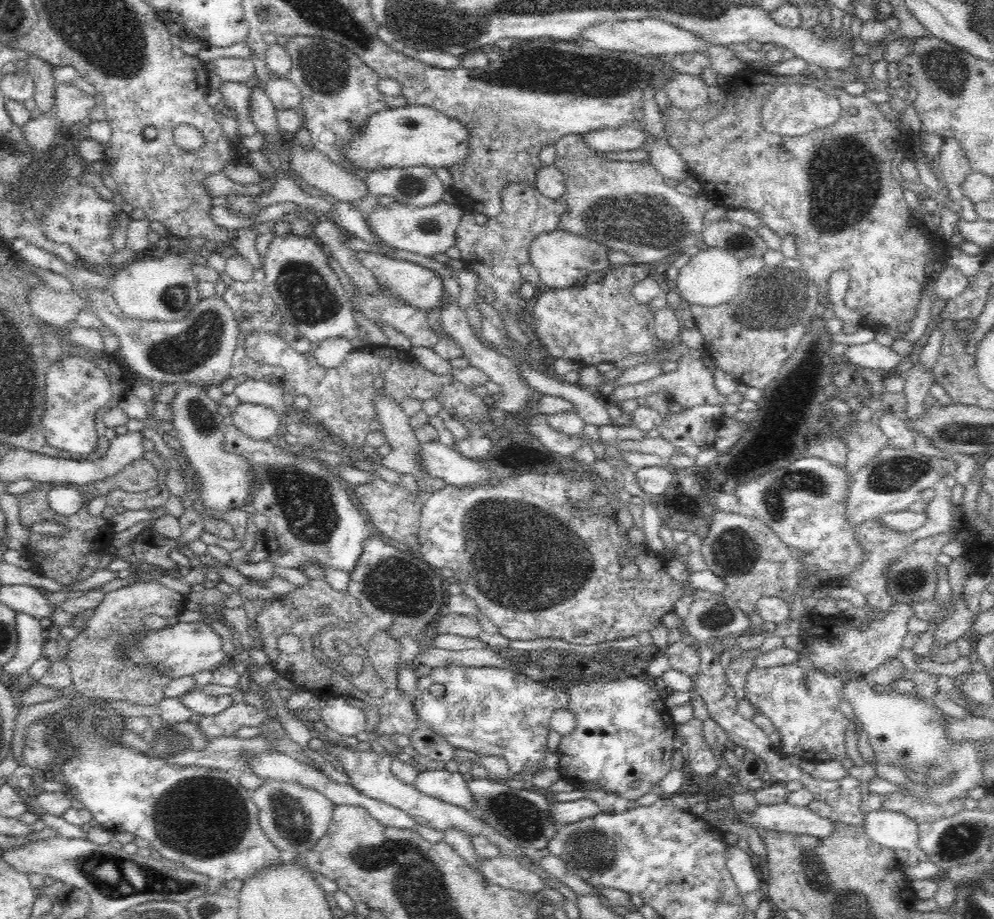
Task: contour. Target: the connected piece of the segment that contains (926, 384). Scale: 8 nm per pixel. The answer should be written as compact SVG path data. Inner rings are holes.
M916 364L908 370L903 388L907 400L904 420L914 421L924 414L927 407L924 398L929 395L933 381L932 371L928 372L922 364Z

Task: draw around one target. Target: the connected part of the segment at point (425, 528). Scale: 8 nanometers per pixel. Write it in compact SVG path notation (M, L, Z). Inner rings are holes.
M520 474L520 476L502 477L496 484L492 486L481 487L456 487L452 485L442 488L434 492L434 494L424 497L425 503L422 508L422 522L418 533L419 548L417 555L426 565L436 568L450 568L456 576L456 580L460 582L464 594L474 599L478 610L485 614L492 622L498 626L499 632L510 640L534 640L535 638L556 638L556 640L564 640L570 644L599 644L604 640L620 640L637 636L642 632L648 632L656 628L662 622L664 614L674 610L676 602L678 602L685 586L681 582L677 582L667 572L667 568L661 566L664 562L663 556L652 551L649 546L642 543L632 543L628 537L622 537L618 531L618 524L615 520L608 520L604 515L589 514L587 508L577 506L585 501L590 501L597 493L594 486L593 478L572 478L570 474ZM623 549L627 552L627 556L632 562L638 566L638 578L636 580L624 580L621 576L620 556Z

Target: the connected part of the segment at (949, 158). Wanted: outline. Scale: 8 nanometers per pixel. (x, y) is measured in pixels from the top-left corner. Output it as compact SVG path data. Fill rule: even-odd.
M943 138L940 150L939 167L941 178L945 185L949 186L949 198L952 202L958 202L964 197L962 182L970 174L970 161L955 138Z

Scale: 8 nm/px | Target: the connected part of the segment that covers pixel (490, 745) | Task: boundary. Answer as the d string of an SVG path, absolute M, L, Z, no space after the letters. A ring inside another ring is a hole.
M448 665L445 667L435 668L427 671L422 671L419 675L417 682L417 690L414 701L414 708L416 709L416 715L418 716L418 721L422 726L428 727L436 731L438 736L441 736L446 742L451 742L454 748L464 748L464 750L470 750L470 752L475 752L477 755L486 755L486 756L500 756L504 758L509 766L510 772L516 774L516 776L521 776L526 773L526 770L532 768L534 764L538 764L540 760L544 758L546 754L546 744L548 732L551 730L549 723L551 722L551 717L553 713L567 708L569 702L569 696L567 691L563 692L559 688L552 688L548 685L548 682L541 682L532 680L526 675L518 673L512 668L498 668L491 666L483 666L476 668L464 668L456 665ZM432 684L444 684L445 692L441 697L436 697L430 692Z

